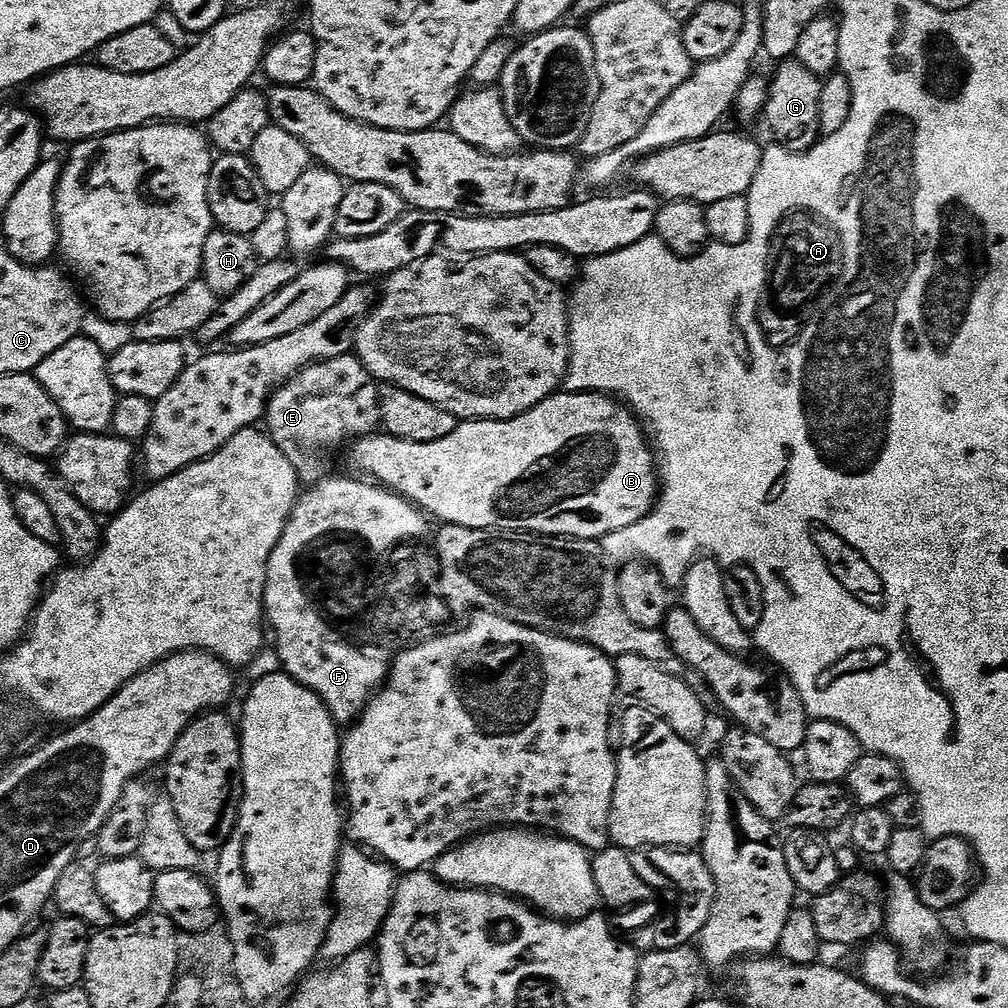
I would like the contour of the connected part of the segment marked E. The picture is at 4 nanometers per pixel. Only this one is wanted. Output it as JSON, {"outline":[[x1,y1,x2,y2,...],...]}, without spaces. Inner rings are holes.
{"outline":[[355,354,320,360,317,364,304,368,297,376,292,376,272,393,266,409,267,424,266,434,282,450,282,454,290,458,296,468,299,483,304,486,319,484,329,475,328,452,336,452,344,443,347,445,349,442,355,442,361,436,371,436,381,427,378,381]]}

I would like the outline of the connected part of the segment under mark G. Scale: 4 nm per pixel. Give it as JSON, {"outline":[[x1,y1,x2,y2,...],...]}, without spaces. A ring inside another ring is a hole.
{"outline":[[795,58,781,60,775,65,776,73,768,80,768,97,762,120,768,123,779,147,789,154,808,152,821,139,818,122,818,102,822,99,821,77,810,74]]}

